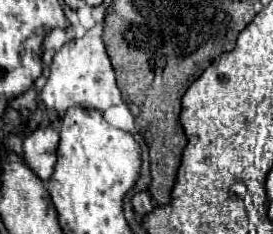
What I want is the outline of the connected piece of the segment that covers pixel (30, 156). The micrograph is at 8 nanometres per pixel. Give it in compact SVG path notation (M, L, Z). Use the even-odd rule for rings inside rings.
M40 127L24 139L24 163L42 181L48 181L54 171L58 141L60 135L52 127Z

